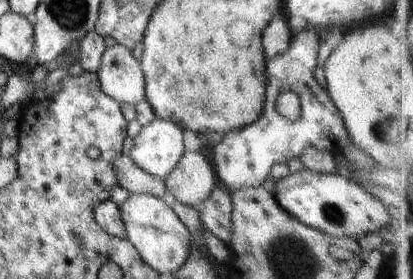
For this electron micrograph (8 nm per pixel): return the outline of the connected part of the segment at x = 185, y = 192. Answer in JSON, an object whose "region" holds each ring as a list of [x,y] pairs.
{"region":[[[185,151],[175,170],[164,180],[168,196],[189,206],[205,202],[218,185],[214,165],[202,151]]]}

